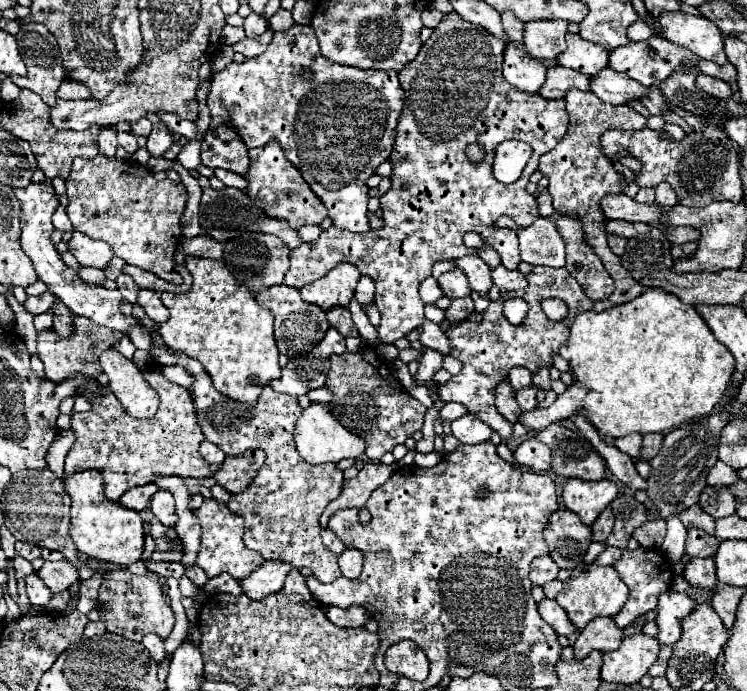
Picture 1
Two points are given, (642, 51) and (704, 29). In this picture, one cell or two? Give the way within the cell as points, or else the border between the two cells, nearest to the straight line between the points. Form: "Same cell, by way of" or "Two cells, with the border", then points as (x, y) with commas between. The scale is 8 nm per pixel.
Two cells, with the border (661, 35), (666, 40), (687, 48), (692, 54), (699, 56), (701, 59)

